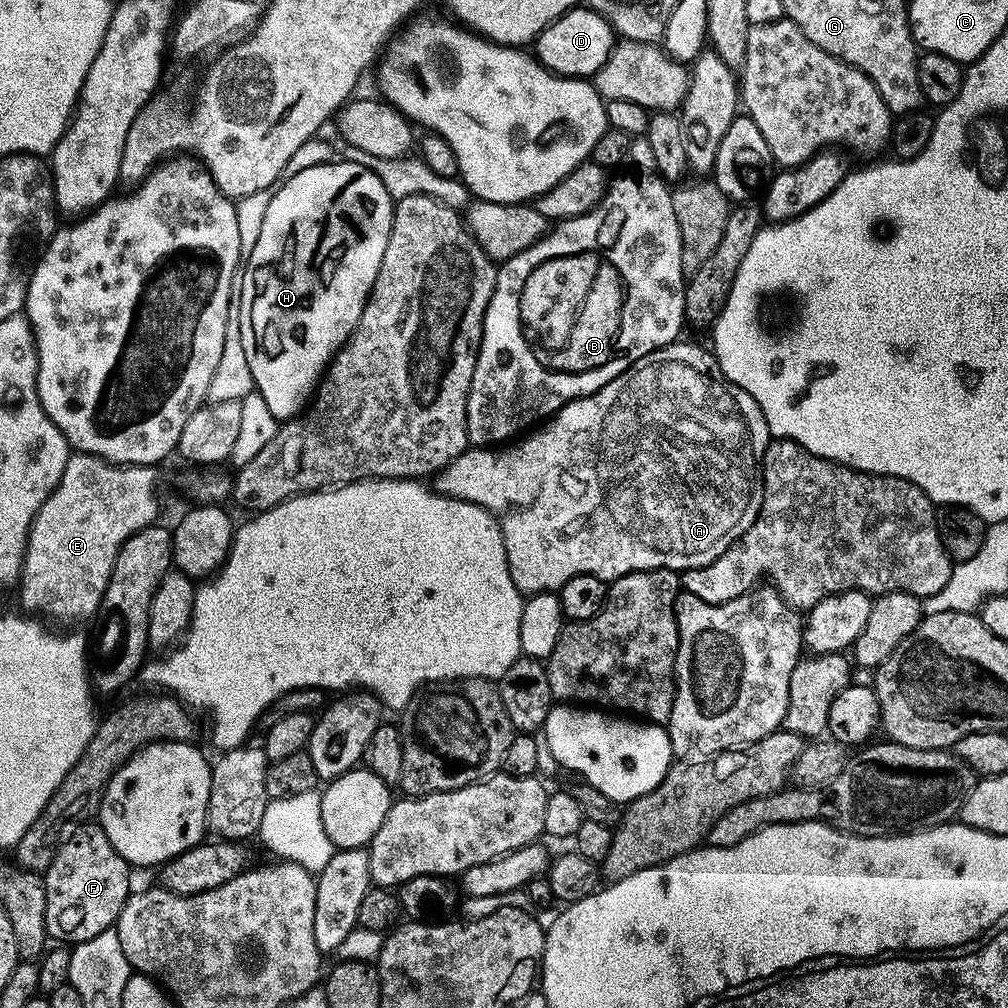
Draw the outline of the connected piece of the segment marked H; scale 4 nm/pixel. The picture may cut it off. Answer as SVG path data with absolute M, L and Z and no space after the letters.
M344 159L331 164L310 166L310 170L302 170L302 174L294 174L294 178L284 180L276 188L274 198L270 198L270 206L266 209L266 218L262 222L262 235L258 237L254 250L250 250L250 258L242 264L242 275L238 280L238 304L240 300L238 311L242 326L242 347L245 348L246 359L250 362L250 374L256 383L255 391L259 392L262 398L266 398L266 406L270 406L270 414L274 414L276 421L291 420L309 407L316 386L324 375L324 369L332 363L336 351L348 341L348 337L358 326L362 318L362 310L378 278L378 270L382 266L382 254L386 254L386 242L390 238L392 229L393 207L394 201L386 192L377 174L372 173L366 166L356 165Z

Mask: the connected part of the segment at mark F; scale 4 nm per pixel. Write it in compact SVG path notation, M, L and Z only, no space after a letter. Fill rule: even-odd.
M85 822L65 839L63 846L54 854L47 872L43 873L46 890L46 930L53 941L75 946L95 938L103 931L111 929L120 917L120 911L130 895L128 888L130 865L114 850L110 838L102 831L99 823Z

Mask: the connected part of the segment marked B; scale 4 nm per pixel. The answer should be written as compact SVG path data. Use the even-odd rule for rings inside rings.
M651 175L652 176L620 176L617 180L613 179L608 187L605 188L604 196L598 202L598 206L594 206L586 214L578 214L578 218L559 221L555 227L545 232L541 240L534 242L534 246L522 250L522 254L514 254L514 258L505 260L499 265L496 273L494 294L486 306L486 314L484 315L484 337L480 340L480 349L476 355L474 378L470 382L468 409L466 410L469 445L500 446L505 442L511 441L513 438L519 437L521 434L527 433L533 426L539 425L541 422L555 416L557 410L563 406L563 404L569 404L571 400L576 400L579 396L594 394L599 388L606 386L606 382L618 378L618 374L625 372L634 362L638 362L644 356L649 356L654 350L666 347L666 345L673 343L673 341L679 337L676 335L679 334L680 327L685 327L686 324L684 318L684 285L686 283L686 273L682 266L682 234L678 230L678 218L674 218L674 202L672 201L672 192L670 191L669 185L665 183L659 175ZM586 246L592 246L592 248L594 248L594 254L596 254L596 270L594 270L594 276L592 276L592 280L590 280L590 284L594 284L594 288L592 288L592 292L590 292L590 300L588 300L588 306L586 306L588 310L586 310L586 314L584 314L584 318L582 318L578 330L574 330L574 342L572 342L572 346L570 346L570 350L568 350L568 354L572 354L574 358L566 358L568 362L562 362L562 364L564 364L564 376L550 376L550 374L544 374L544 370L538 368L538 364L534 362L534 358L540 356L544 350L528 352L524 340L520 340L518 306L516 306L518 294L520 294L520 288L522 288L522 282L524 282L526 274L530 272L530 268L536 266L536 262L540 262L540 260L544 260L544 258L550 258L550 256L556 256L556 254L582 250L582 248L586 248Z

